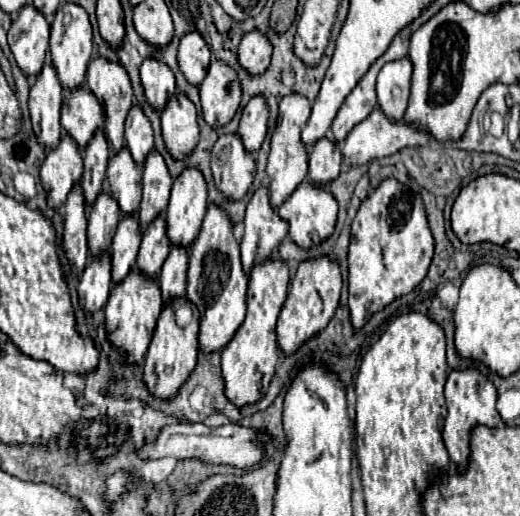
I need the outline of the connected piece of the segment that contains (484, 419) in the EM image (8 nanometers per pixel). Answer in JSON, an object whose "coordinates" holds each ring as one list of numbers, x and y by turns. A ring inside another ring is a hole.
{"coordinates":[[453,369,447,377,445,383,445,399,447,399,447,417,445,417,445,427,443,427,443,441,449,451,451,461,463,469,469,459,469,431,475,425,487,425,487,427,499,427,503,425,501,415,495,409,497,401,497,389,489,381,487,375,483,375,479,369]]}

